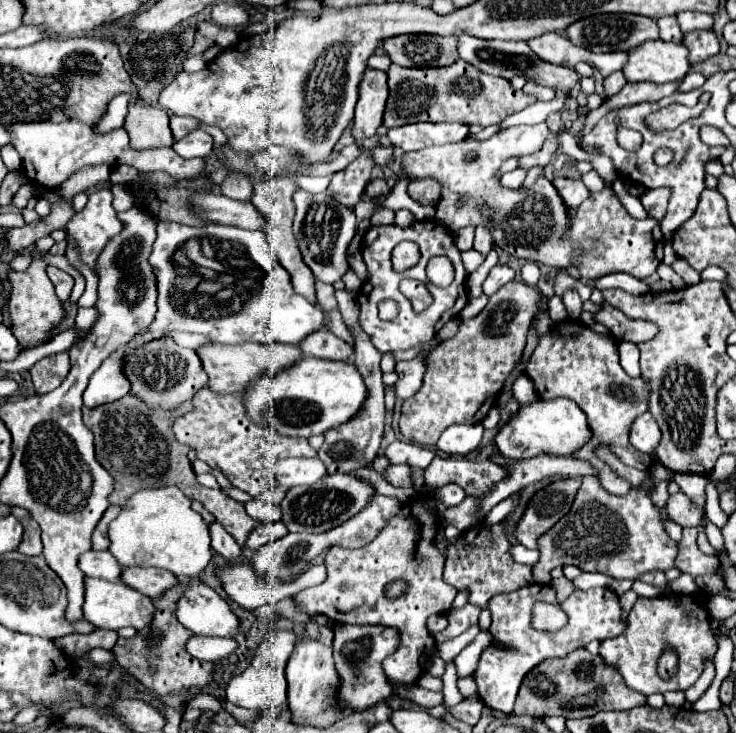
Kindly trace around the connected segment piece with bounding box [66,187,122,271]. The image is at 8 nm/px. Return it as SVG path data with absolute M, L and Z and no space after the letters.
M96 189L88 195L88 203L82 213L76 213L66 225L68 235L78 241L82 261L94 271L96 257L104 249L104 245L120 233L122 223L118 221L117 213L112 207L112 191Z

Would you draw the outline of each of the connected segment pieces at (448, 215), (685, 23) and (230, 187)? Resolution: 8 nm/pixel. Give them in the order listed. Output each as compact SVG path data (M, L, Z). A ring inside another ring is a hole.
M546 123L520 125L500 131L488 141L466 139L460 143L410 151L404 155L402 165L408 169L410 179L434 177L442 181L442 199L436 205L434 219L450 231L458 231L466 225L476 227L488 221L494 243L510 255L544 263L556 269L576 267L586 279L596 279L616 271L634 275L636 279L646 279L656 273L658 265L662 263L664 247L660 223L652 217L630 217L610 187L592 193L582 205L578 205L574 219L570 217L570 211L566 211L558 191L554 191L552 181L544 177L540 177L530 191L500 187L500 179L496 179L500 163L508 157L524 157L538 151L546 137ZM468 151L474 151L478 159L466 163L464 155Z
M682 11L676 15L682 31L694 31L694 29L712 29L714 17L708 13L694 13L694 11Z
M234 173L220 185L220 191L230 197L230 199L236 199L236 201L250 201L252 197L252 183L246 175L242 173Z

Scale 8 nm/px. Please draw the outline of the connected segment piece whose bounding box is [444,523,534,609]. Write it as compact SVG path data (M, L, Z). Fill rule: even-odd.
M498 523L494 527L470 527L454 545L450 545L444 567L444 581L456 587L458 591L468 591L468 603L474 603L480 609L484 609L494 595L526 587L534 583L534 577L532 565L514 563L510 555L510 543L504 533L504 525Z

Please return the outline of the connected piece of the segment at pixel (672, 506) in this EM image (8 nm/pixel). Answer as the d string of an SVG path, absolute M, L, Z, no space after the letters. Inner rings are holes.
M684 493L670 495L666 503L666 513L672 521L676 521L682 527L698 527L702 521L702 511L696 509Z

